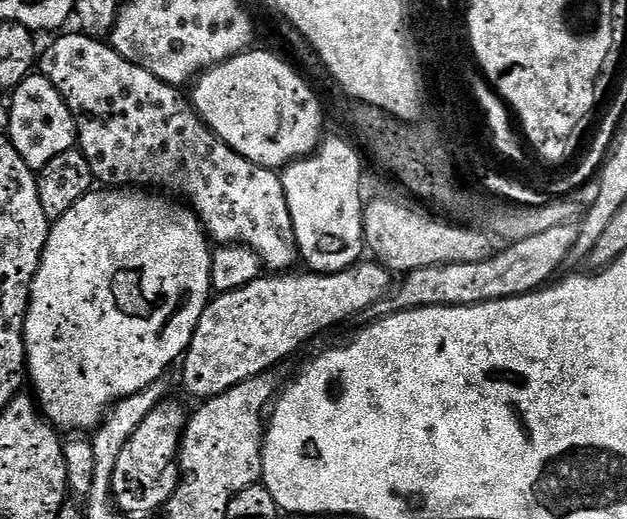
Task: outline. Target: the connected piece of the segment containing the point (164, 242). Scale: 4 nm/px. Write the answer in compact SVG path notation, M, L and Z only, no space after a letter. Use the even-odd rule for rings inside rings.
M100 187L95 191L87 193L82 199L78 199L78 203L74 203L74 207L70 207L70 211L66 211L66 215L55 218L51 222L48 231L48 242L46 247L42 251L42 259L40 260L40 266L38 271L34 275L34 283L32 284L32 290L30 291L30 299L28 300L28 314L24 320L24 355L26 358L26 377L30 382L32 381L31 392L34 394L35 400L40 406L40 412L48 418L49 422L57 430L65 431L64 429L76 429L72 431L82 431L78 429L89 429L89 431L95 430L97 426L103 422L104 418L108 416L109 409L112 406L117 405L122 399L126 399L130 395L134 395L138 391L142 391L146 387L153 385L155 381L161 380L165 376L164 372L171 367L172 364L179 362L183 358L184 353L190 347L190 339L194 335L194 331L198 327L198 319L202 319L202 311L208 306L210 298L213 296L214 290L212 287L212 280L210 279L210 263L212 262L213 246L210 244L210 238L207 233L204 232L204 225L197 219L195 213L187 204L177 203L175 200L169 199L167 196L155 197L155 192L152 191L137 191L132 187Z

